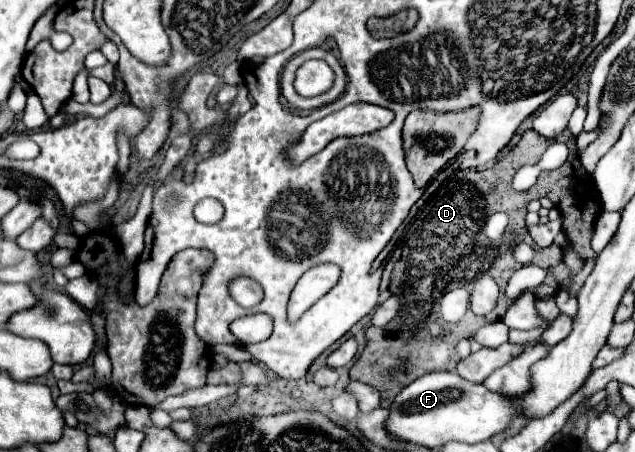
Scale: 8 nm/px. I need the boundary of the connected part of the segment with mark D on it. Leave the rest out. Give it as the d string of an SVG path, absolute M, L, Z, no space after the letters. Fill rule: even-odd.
M528 130L526 132L524 132L524 136L522 136L522 140L520 140L508 153L508 156L506 156L506 158L502 158L500 160L497 160L496 158L496 163L494 164L494 166L490 169L484 170L482 172L478 172L478 170L458 170L458 168L454 168L454 162L450 162L450 164L448 164L448 166L446 166L446 168L444 168L444 170L442 170L442 172L440 172L440 174L438 174L438 176L436 176L436 178L434 178L434 180L432 180L432 182L430 182L430 186L428 186L428 188L426 188L426 192L424 192L424 194L422 194L422 198L420 198L420 200L418 200L418 202L416 202L416 210L418 210L418 212L416 212L416 218L414 218L414 222L410 222L410 226L408 226L408 230L406 230L406 234L404 234L404 240L402 240L402 242L404 242L404 248L402 248L402 258L400 258L400 262L398 262L398 264L396 264L396 268L394 268L394 274L392 274L392 282L390 282L390 292L392 292L392 294L398 294L398 296L400 296L400 300L402 300L402 312L398 312L398 316L396 316L396 318L394 318L394 320L392 320L392 322L390 322L390 324L386 324L386 326L384 326L384 328L370 328L370 330L366 330L366 338L368 338L368 344L366 344L366 350L364 350L364 354L362 354L362 358L360 358L360 360L356 360L356 362L354 362L354 366L352 366L352 368L350 368L350 378L352 378L352 380L360 380L360 382L364 382L364 384L368 384L368 386L374 386L374 388L376 388L376 390L380 390L380 378L386 378L386 376L376 376L376 374L386 374L386 370L388 370L388 368L390 368L390 366L394 366L394 364L396 364L396 362L398 362L398 360L402 360L402 358L410 358L410 356L416 356L416 352L418 352L418 346L420 346L420 344L418 344L418 336L420 336L420 332L424 332L424 330L426 330L426 324L428 324L428 322L426 322L426 320L432 320L432 316L434 316L434 306L436 306L436 302L438 302L438 300L440 300L440 298L442 298L442 294L444 294L444 292L446 292L446 290L452 290L452 288L460 288L460 286L472 286L472 282L474 282L474 280L476 280L476 278L478 278L478 276L480 276L480 274L490 274L490 276L492 276L492 278L494 278L494 280L496 280L496 282L498 282L498 286L500 286L500 292L502 292L502 294L500 294L500 298L502 298L502 304L498 304L498 306L496 306L496 310L494 310L494 312L492 312L492 314L488 314L488 316L486 316L486 320L488 320L488 322L494 322L494 320L500 320L500 318L502 318L502 316L504 316L504 312L506 312L506 308L508 308L508 306L510 306L510 300L508 300L508 298L506 298L506 296L504 296L504 288L506 288L506 284L508 284L508 278L510 278L510 274L512 274L512 272L514 272L514 270L516 270L516 268L518 268L518 264L516 264L516 260L514 260L514 258L512 258L512 254L510 254L510 252L508 252L508 250L502 250L502 248L500 248L500 246L490 246L490 244L488 244L488 238L486 238L486 236L484 236L484 232L482 232L482 228L484 228L484 222L486 222L486 217L488 215L492 215L496 212L508 212L508 214L526 214L526 204L528 206L528 204L530 203L531 200L535 200L534 196L536 196L536 198L542 198L542 196L550 196L550 198L554 198L554 194L550 194L550 190L556 190L556 188L560 188L560 186L558 186L558 184L556 184L556 182L558 182L558 178L562 178L562 172L560 172L560 170L566 170L566 172L570 172L570 170L574 170L574 168L568 168L568 166L566 166L566 164L564 164L564 166L562 166L562 168L556 169L556 170L552 170L552 171L543 171L540 173L540 178L538 176L537 180L538 182L536 182L536 184L534 184L531 188L529 188L528 192L525 191L517 191L516 190L512 190L512 176L514 178L517 170L520 168L520 166L526 166L526 165L535 165L536 162L539 162L542 154L544 154L544 150L546 150L546 148L548 148L548 146L550 146L550 142L554 142L554 140L548 140L548 138L544 138L544 136L540 136L540 134L538 134L538 132L534 132L534 130ZM478 174L480 174L480 178L482 179L482 181L487 181L488 182L488 197L486 198L486 182L484 182L484 186L482 186L482 182L478 182ZM514 204L516 204L516 206L520 206L520 212L516 212L516 210L514 210ZM382 354L390 354L390 356L396 356L396 358L394 358L394 360L392 360L392 358L390 358L390 360L384 360L384 358L380 358L380 356L382 356Z

